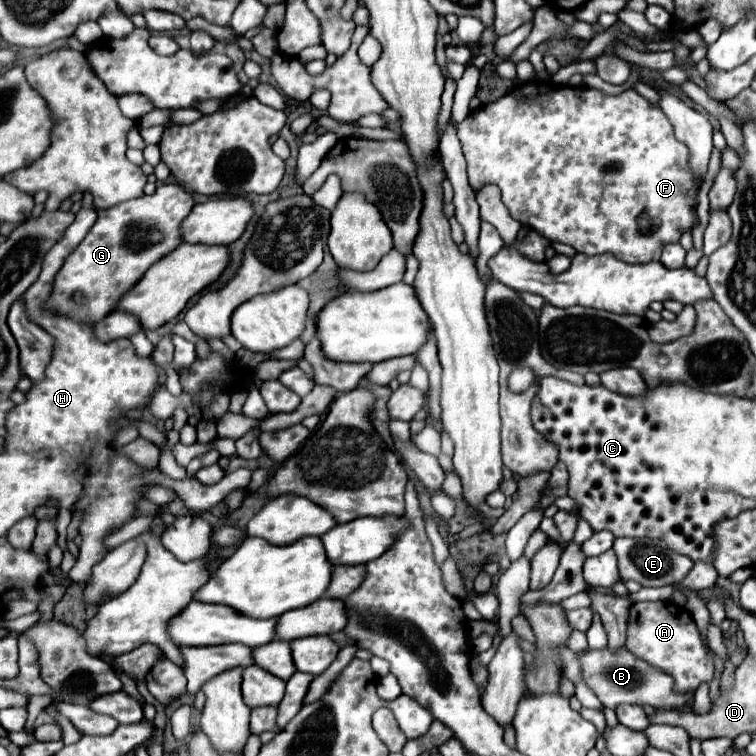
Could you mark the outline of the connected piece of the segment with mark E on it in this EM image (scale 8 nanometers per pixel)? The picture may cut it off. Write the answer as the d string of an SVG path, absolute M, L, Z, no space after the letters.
M620 537L614 541L614 553L618 557L618 573L622 581L638 581L642 587L664 587L674 585L682 581L694 563L690 563L688 557L678 555L670 551L662 541L658 539L626 539Z

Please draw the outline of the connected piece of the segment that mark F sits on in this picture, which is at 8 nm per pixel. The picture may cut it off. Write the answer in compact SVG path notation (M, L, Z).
M528 81L518 87L514 87L510 93L504 97L482 105L480 109L472 111L462 125L458 125L458 139L462 143L462 151L468 163L468 179L470 187L474 191L480 191L488 183L496 183L502 189L502 203L508 207L510 215L522 223L524 227L532 227L538 233L542 233L550 241L566 243L574 247L578 253L584 255L602 255L602 253L612 253L616 259L624 263L648 263L648 261L658 261L662 247L668 243L678 243L682 233L690 231L696 223L696 205L698 205L698 183L694 183L694 175L690 175L690 165L688 157L690 151L686 151L684 143L680 143L674 137L674 127L666 119L660 107L652 105L648 99L638 95L634 89L626 89L620 95L604 95L598 89L588 89L588 87L560 87L560 85L550 85L550 83L540 83L540 81Z

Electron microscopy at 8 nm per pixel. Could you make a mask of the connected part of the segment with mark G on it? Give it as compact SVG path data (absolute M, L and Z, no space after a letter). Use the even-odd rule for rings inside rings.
M162 183L152 195L142 195L120 203L118 207L98 211L98 219L92 229L58 271L54 293L46 307L52 311L66 311L66 315L76 319L90 319L90 323L96 323L116 311L120 299L142 279L142 273L184 243L180 225L192 207L194 197L190 191L178 183ZM76 291L86 297L82 303L72 299L72 293Z

